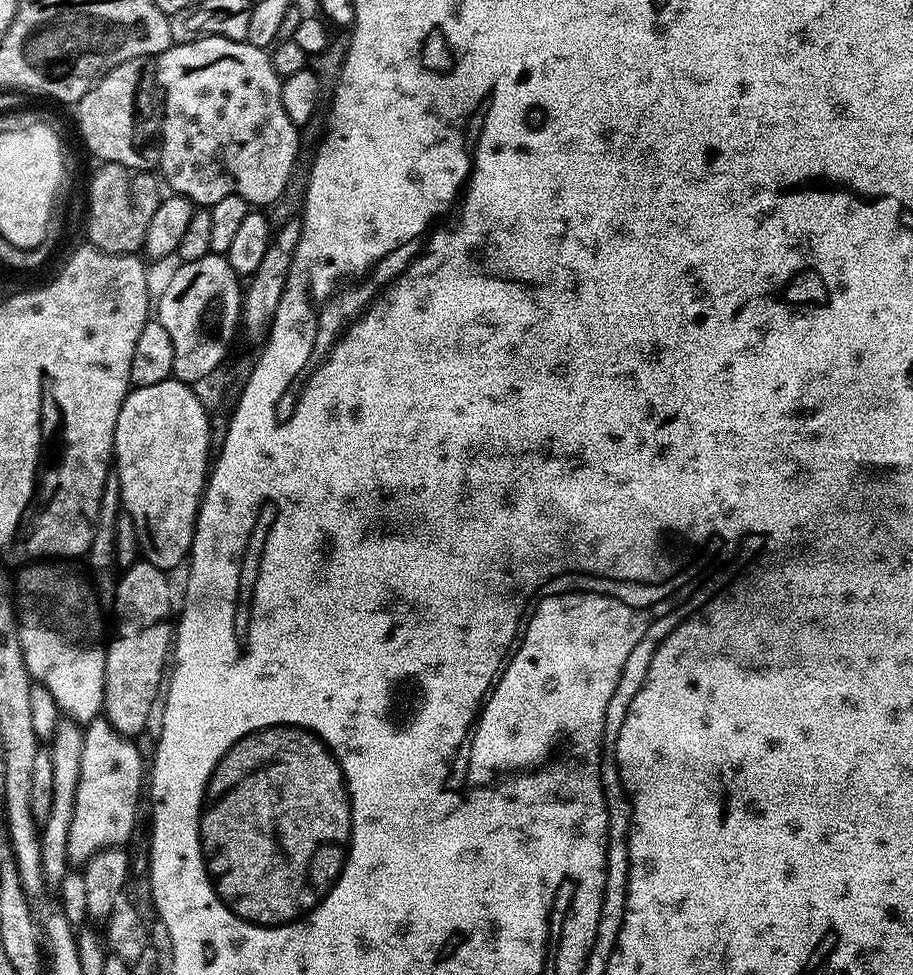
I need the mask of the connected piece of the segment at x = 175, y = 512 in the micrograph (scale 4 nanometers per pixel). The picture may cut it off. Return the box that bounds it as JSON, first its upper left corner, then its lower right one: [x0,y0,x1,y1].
[114,378,210,570]

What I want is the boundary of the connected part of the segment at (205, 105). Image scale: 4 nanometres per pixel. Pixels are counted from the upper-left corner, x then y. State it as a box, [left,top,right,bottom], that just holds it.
[154,36,302,206]

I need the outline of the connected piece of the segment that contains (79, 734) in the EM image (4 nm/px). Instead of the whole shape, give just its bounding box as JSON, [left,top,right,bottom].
[40,718,84,886]

